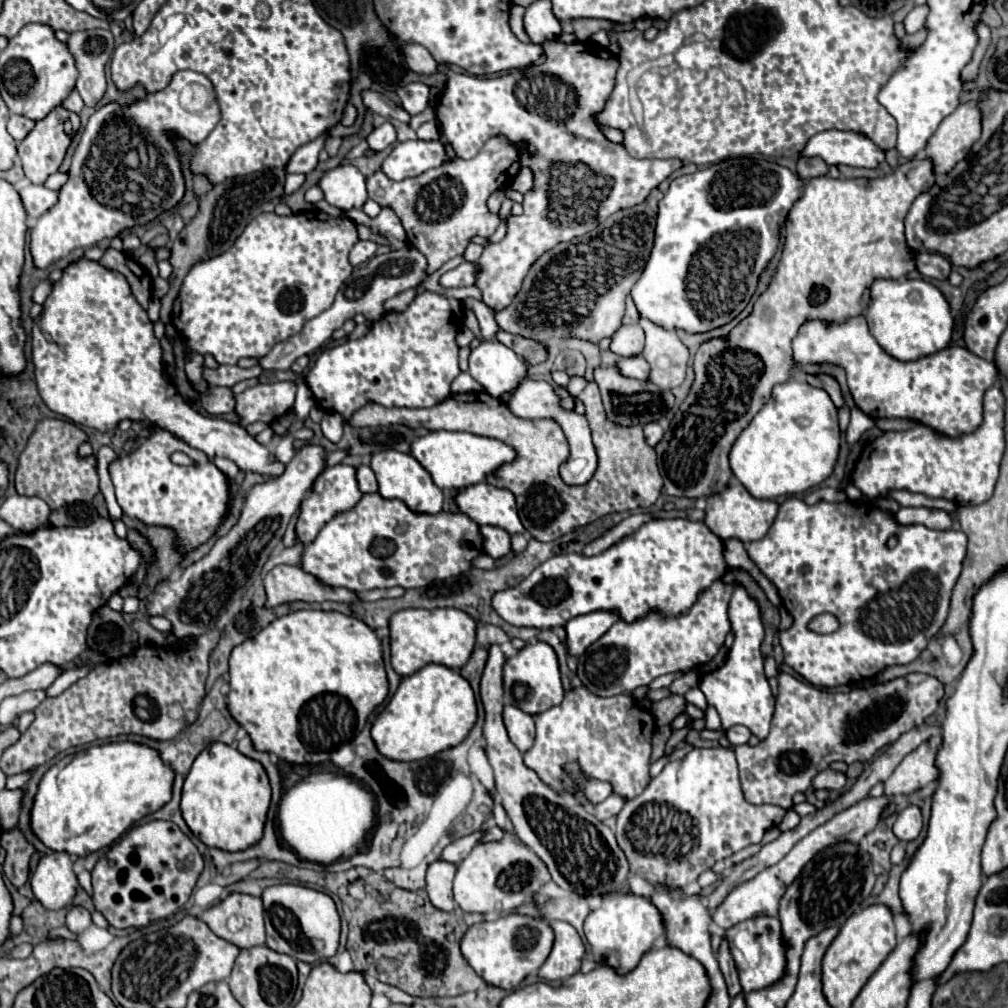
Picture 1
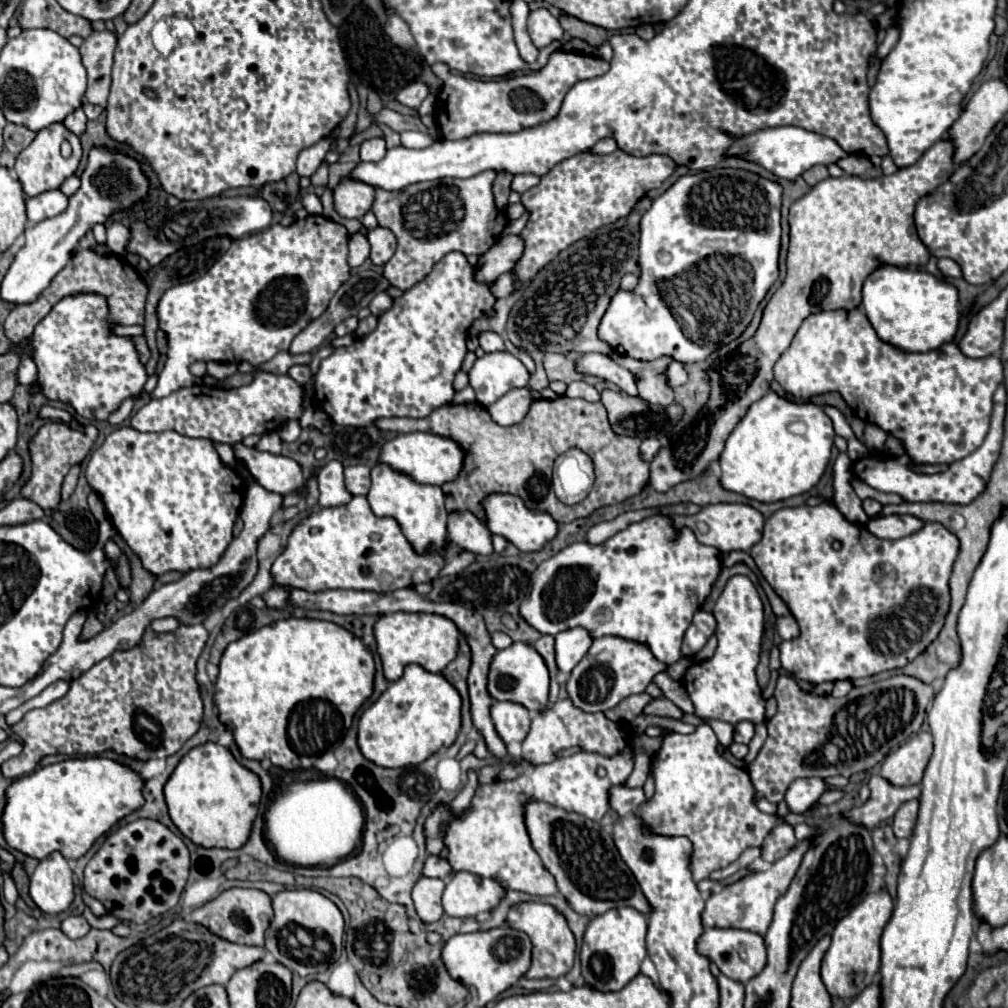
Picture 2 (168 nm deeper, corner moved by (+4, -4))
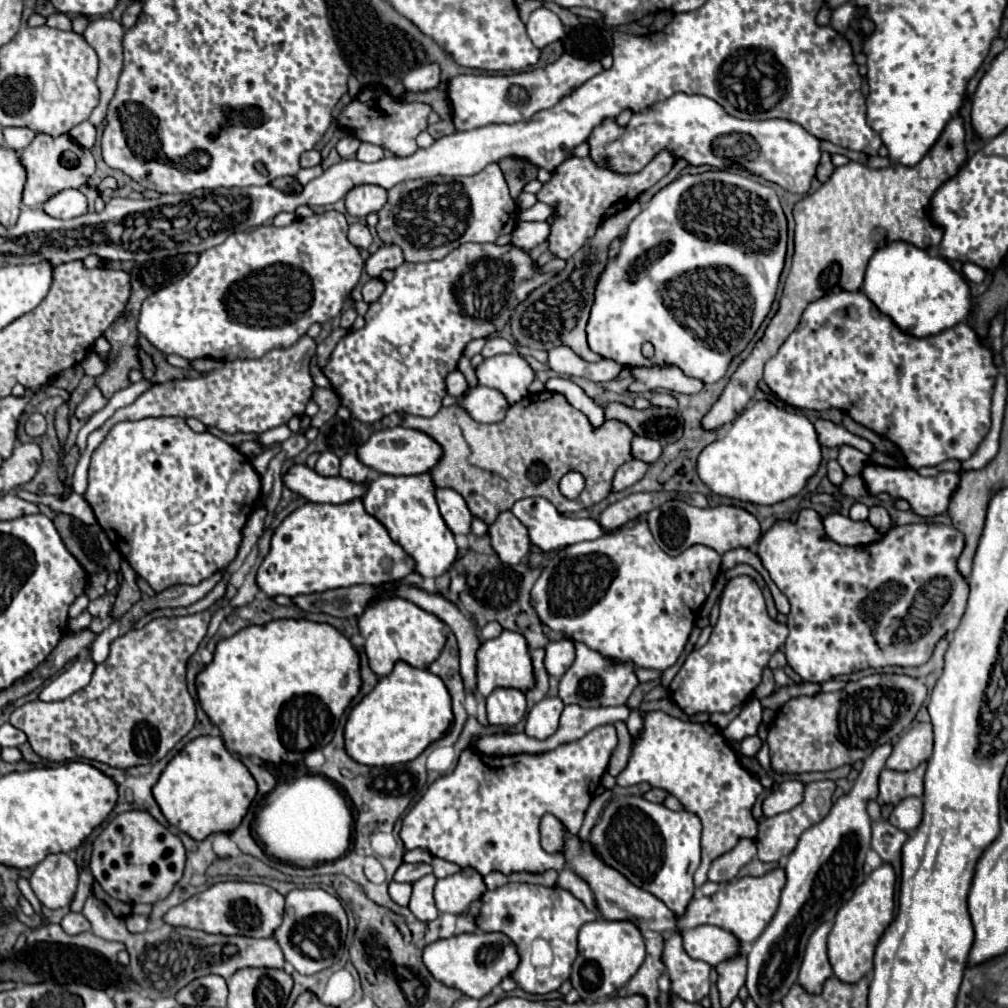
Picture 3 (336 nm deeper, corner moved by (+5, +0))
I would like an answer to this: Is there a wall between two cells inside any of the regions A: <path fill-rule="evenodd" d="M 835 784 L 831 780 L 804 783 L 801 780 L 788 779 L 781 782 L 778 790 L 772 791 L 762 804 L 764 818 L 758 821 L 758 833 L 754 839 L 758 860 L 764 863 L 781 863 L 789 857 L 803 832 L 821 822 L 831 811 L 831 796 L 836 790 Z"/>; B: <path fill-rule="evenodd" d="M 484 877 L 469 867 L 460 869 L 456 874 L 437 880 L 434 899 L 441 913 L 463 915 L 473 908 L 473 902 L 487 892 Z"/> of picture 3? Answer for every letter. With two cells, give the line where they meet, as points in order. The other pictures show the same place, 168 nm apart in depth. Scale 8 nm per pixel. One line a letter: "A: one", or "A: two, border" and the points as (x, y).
A: two, border (805, 783), (803, 796), (798, 804), (786, 811), (764, 817)
B: one

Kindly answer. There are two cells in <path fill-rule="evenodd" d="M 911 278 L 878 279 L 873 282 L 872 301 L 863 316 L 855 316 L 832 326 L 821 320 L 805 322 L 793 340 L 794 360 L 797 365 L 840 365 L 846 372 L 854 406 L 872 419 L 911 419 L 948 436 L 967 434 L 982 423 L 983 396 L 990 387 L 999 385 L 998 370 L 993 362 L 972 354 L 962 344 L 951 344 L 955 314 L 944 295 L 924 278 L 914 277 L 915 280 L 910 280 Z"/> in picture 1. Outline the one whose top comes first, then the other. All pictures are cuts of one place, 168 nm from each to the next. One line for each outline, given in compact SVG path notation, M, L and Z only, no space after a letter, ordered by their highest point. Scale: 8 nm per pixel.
M878 279L871 286L872 301L864 312L868 330L882 350L900 362L914 362L951 344L955 314L944 295L925 279Z
M863 316L832 326L821 320L805 322L793 340L792 348L797 365L840 365L846 372L854 406L872 419L911 419L948 436L960 436L975 430L982 423L986 390L999 385L995 364L972 354L960 343L950 344L914 362L892 358L870 334Z

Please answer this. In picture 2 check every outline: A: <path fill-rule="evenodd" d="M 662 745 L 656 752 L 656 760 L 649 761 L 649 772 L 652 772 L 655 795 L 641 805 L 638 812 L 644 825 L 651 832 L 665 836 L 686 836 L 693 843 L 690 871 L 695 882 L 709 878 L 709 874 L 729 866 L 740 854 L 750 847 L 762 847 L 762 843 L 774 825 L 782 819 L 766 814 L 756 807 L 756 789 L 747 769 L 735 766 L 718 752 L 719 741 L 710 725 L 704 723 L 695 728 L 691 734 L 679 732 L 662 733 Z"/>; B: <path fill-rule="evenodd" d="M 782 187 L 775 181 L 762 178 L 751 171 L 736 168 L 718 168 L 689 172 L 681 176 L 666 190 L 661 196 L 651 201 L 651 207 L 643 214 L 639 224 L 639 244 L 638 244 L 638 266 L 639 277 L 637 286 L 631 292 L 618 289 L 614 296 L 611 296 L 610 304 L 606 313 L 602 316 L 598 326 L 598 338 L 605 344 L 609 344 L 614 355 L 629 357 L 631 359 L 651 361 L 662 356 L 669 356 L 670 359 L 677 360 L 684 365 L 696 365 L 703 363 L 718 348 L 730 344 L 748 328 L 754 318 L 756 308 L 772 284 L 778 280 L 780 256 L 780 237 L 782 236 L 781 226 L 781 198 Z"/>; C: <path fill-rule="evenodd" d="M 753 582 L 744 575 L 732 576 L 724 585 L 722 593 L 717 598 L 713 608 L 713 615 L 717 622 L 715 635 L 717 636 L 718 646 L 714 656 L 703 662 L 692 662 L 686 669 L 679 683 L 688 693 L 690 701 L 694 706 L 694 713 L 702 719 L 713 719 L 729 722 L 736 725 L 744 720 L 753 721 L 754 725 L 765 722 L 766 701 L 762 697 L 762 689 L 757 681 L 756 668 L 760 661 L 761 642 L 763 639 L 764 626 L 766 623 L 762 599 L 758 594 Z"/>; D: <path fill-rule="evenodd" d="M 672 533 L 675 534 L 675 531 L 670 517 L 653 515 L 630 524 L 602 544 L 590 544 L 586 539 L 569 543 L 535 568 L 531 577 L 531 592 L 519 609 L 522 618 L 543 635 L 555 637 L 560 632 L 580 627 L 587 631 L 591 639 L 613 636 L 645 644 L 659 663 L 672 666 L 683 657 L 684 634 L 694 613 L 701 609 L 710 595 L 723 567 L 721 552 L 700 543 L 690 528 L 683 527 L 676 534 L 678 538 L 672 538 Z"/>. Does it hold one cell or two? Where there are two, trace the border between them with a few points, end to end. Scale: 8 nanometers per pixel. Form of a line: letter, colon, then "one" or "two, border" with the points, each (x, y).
A: one
B: one
C: one
D: one

